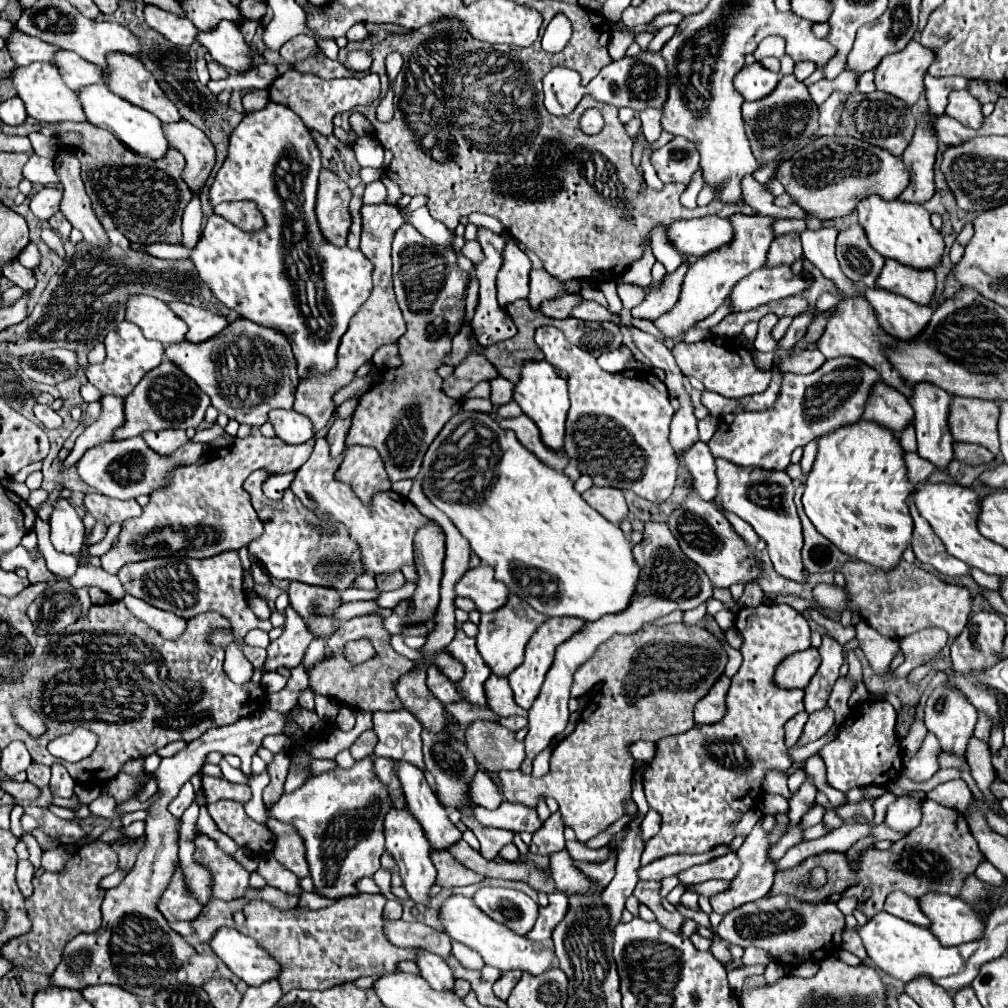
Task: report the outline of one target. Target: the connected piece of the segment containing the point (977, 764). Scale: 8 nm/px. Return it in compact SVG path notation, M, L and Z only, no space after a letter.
M971 737L969 739L969 753L967 753L967 763L971 767L971 777L975 779L977 787L989 797L993 799L993 795L989 793L989 783L995 779L995 771L991 765L991 753L987 743Z

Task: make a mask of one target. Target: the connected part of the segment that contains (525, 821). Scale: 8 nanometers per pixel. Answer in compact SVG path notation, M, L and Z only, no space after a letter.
M503 801L493 811L477 807L477 809L473 809L473 813L475 813L475 819L487 827L511 829L515 833L521 833L521 831L535 833L541 827L541 821L539 821L535 809L529 809L527 805L509 803L509 801Z

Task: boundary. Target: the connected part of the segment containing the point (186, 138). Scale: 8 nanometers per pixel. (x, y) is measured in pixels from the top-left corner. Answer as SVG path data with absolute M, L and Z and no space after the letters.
M189 121L165 125L165 135L169 143L185 157L187 165L181 173L183 181L195 195L199 195L215 165L215 147L207 135L201 129L189 125Z

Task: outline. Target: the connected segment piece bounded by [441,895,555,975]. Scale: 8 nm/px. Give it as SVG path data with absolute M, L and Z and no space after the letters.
M453 895L445 901L443 909L441 909L441 921L445 925L447 935L453 941L465 943L467 947L475 949L483 961L491 967L497 967L501 971L511 971L511 969L519 969L531 975L541 975L545 971L549 971L549 967L553 967L553 947L547 943L537 943L531 941L523 935L513 933L507 925L499 925L497 921L491 921L491 917L487 917L477 905L473 905L471 899L463 897L463 895Z

